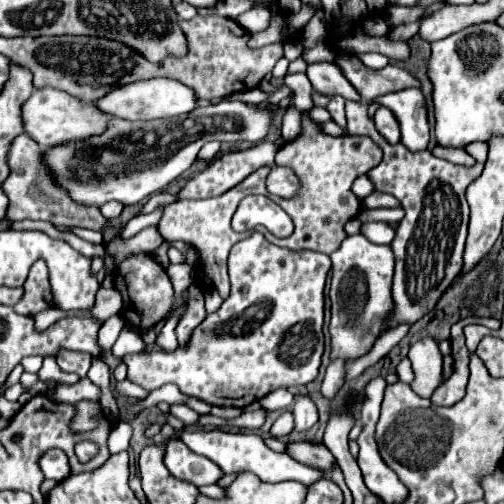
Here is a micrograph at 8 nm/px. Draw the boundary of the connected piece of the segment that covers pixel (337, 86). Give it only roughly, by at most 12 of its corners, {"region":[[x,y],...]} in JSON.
{"region":[[332,62],[310,64],[306,74],[318,94],[362,100]]}

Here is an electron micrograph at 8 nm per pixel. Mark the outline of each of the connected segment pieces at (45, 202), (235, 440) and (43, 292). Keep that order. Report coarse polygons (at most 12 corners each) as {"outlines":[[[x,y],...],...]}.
{"outlines":[[[26,134],[12,140],[6,218],[102,230],[96,206],[74,204]],[[184,432],[180,440],[224,474],[306,486],[322,472],[270,450],[256,434]],[[36,262],[16,312],[36,316],[54,306],[46,264]]]}

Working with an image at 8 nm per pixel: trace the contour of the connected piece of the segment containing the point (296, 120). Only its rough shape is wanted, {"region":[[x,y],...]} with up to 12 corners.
{"region":[[291,101],[283,117],[281,137],[285,142],[301,131],[301,112]]}

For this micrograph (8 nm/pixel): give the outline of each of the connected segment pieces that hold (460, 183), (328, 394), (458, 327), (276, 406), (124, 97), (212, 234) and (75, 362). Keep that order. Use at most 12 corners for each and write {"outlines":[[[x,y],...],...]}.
{"outlines":[[[368,102],[348,134],[384,152],[366,176],[404,218],[388,328],[428,314],[462,268],[482,164],[388,144]],[[336,358],[326,368],[322,396],[334,400],[342,388],[348,360]],[[464,318],[451,327],[452,376],[432,394],[438,406],[464,398],[470,362],[464,326],[496,330],[494,318]],[[276,388],[260,400],[266,410],[292,406],[294,396],[288,388]],[[172,78],[116,88],[94,104],[124,120],[194,110],[196,96]],[[270,166],[218,198],[172,202],[158,232],[200,250],[204,286],[230,294],[230,228],[248,194],[268,196]],[[60,352],[64,372],[86,378],[92,358],[84,352]]]}

